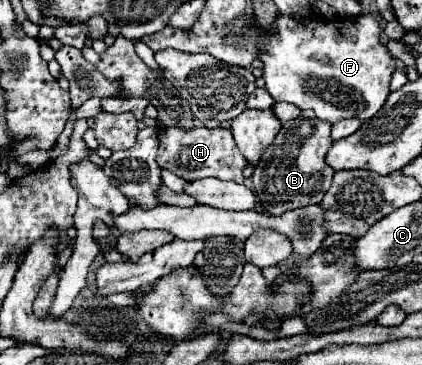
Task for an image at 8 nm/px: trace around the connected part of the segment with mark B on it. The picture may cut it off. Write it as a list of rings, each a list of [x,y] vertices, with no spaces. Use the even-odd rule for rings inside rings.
[[[301,110],[295,124],[297,126],[291,126],[291,122],[283,124],[281,132],[265,150],[253,172],[253,190],[261,202],[261,210],[273,216],[283,214],[285,210],[319,204],[335,174],[335,170],[325,162],[325,156],[333,144],[331,122],[319,120],[313,110]]]

